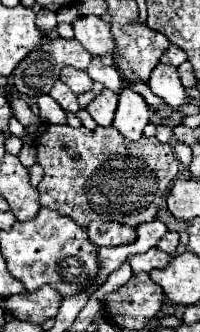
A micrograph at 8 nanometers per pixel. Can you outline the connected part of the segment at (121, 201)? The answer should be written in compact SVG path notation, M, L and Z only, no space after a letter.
M45 124L35 146L37 164L45 170L45 176L39 182L41 206L71 216L83 228L99 218L109 218L133 228L155 220L163 196L177 178L181 166L171 144L147 136L131 142L125 140L115 126L87 130L85 126L71 128L67 124Z

